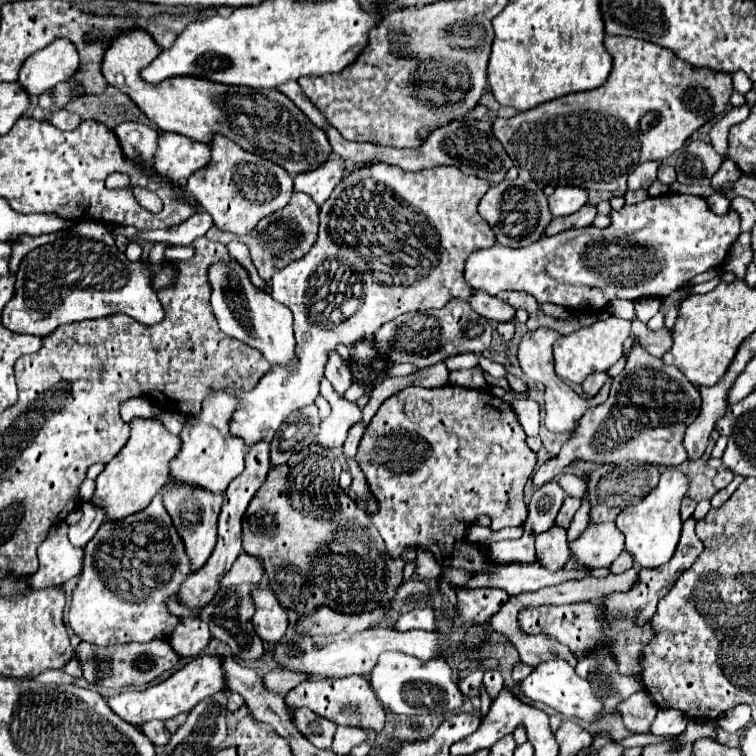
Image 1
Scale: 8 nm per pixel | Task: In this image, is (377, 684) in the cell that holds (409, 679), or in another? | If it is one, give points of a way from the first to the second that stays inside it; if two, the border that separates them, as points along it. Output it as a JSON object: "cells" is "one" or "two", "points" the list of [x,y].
{"cells":"one","points":[[394,679]]}

